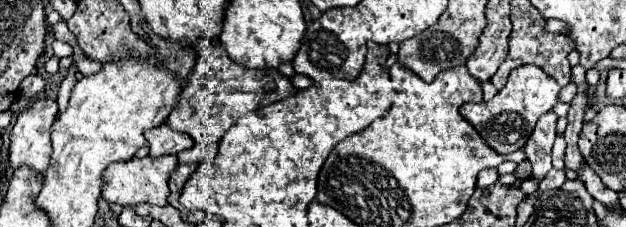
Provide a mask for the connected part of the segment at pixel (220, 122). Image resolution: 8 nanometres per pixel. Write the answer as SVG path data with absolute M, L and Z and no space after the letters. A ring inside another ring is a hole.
M202 38L196 42L196 50L198 50L198 60L188 76L188 86L184 88L178 106L168 116L168 124L174 130L180 130L194 140L192 148L178 154L180 164L188 164L188 162L200 164L214 160L220 138L244 112L256 110L260 106L268 106L296 92L290 80L282 76L276 68L272 68L272 72L256 72L254 68L240 68L240 64L228 58L228 54L220 44L210 44L208 40ZM208 86L210 92L206 92Z

